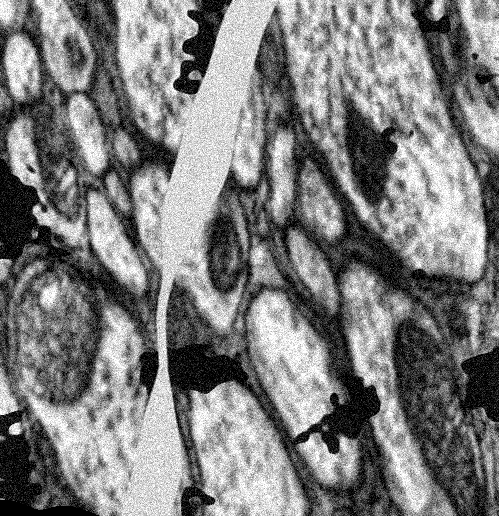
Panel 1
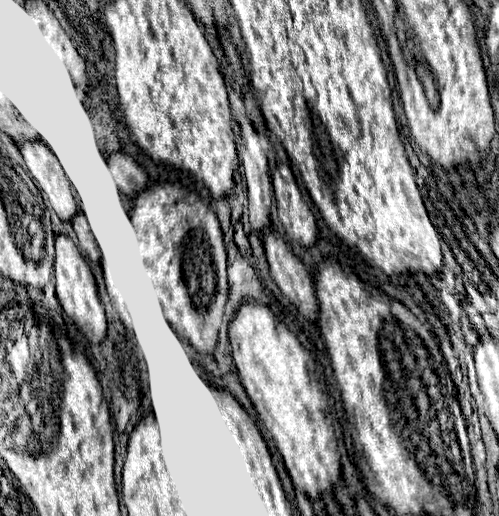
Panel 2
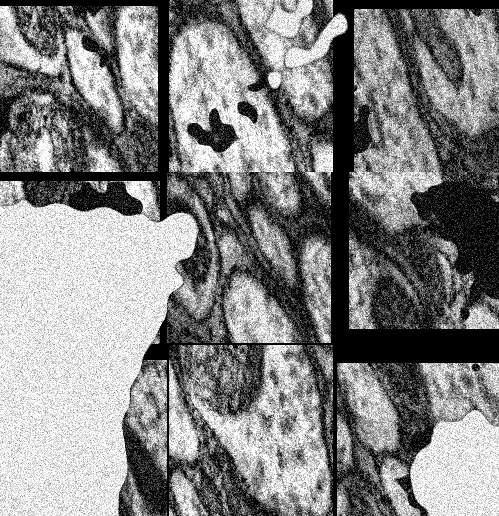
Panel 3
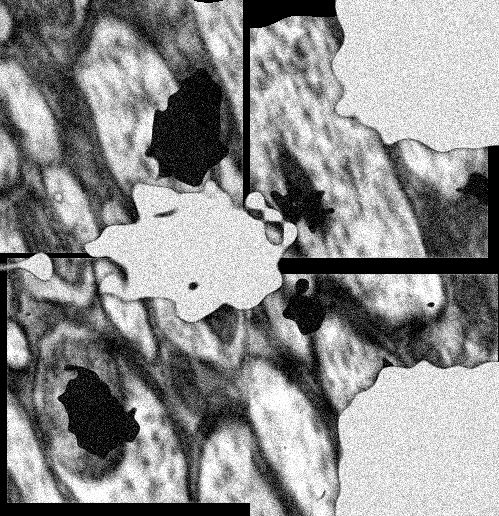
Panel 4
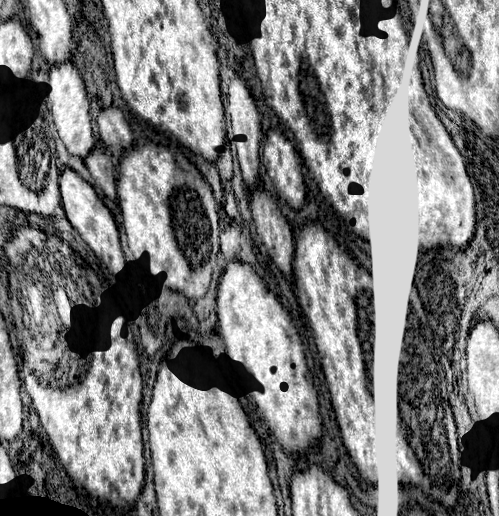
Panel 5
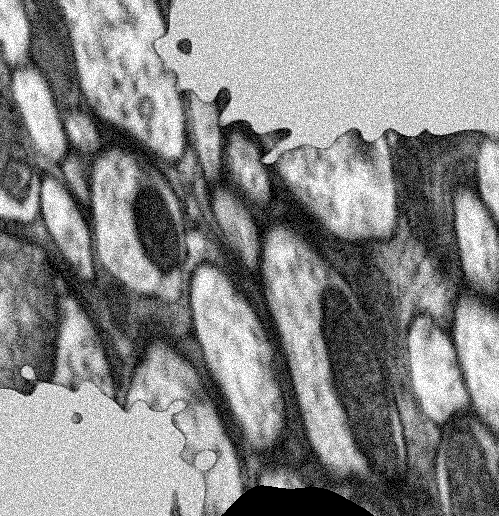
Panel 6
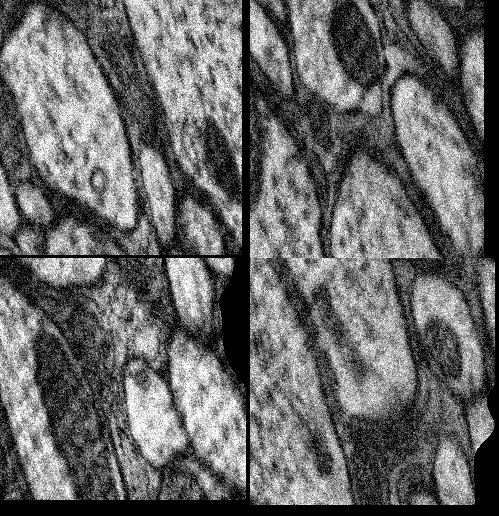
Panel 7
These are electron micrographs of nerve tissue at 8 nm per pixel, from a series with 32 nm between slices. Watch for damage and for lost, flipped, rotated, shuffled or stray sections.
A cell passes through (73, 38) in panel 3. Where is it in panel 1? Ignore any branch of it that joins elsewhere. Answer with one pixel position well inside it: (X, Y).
(112, 246)

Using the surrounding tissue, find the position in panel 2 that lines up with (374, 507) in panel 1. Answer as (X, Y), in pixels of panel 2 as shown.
(357, 512)

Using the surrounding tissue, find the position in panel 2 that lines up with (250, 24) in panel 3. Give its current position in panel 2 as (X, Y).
(256, 393)

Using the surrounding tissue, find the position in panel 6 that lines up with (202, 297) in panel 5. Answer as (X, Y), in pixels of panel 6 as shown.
(175, 302)

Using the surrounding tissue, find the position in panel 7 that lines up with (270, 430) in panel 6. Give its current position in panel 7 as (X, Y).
(477, 239)

